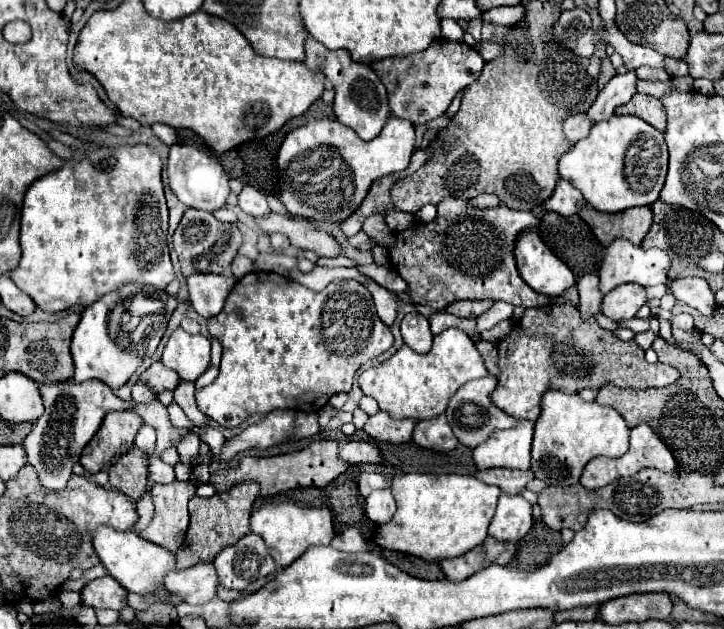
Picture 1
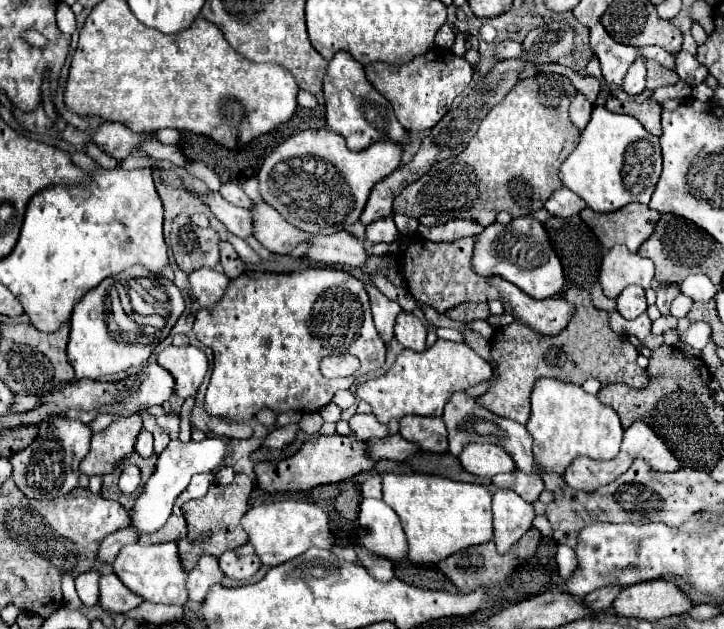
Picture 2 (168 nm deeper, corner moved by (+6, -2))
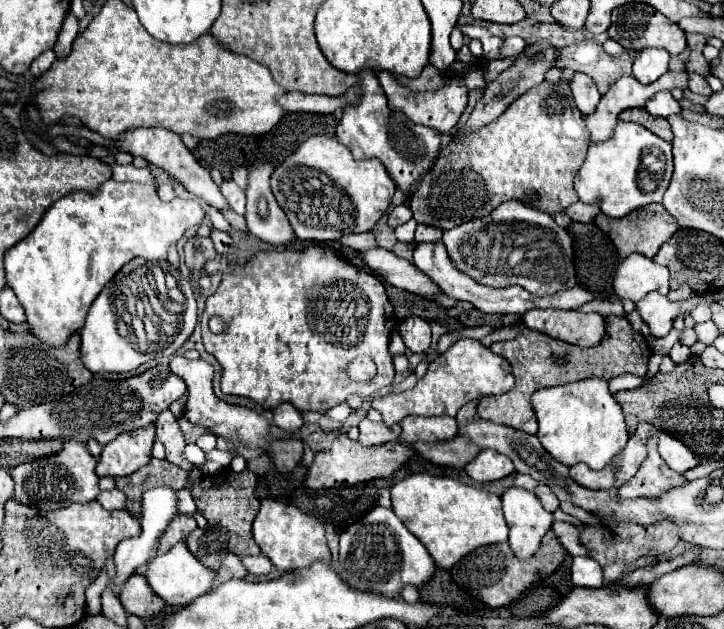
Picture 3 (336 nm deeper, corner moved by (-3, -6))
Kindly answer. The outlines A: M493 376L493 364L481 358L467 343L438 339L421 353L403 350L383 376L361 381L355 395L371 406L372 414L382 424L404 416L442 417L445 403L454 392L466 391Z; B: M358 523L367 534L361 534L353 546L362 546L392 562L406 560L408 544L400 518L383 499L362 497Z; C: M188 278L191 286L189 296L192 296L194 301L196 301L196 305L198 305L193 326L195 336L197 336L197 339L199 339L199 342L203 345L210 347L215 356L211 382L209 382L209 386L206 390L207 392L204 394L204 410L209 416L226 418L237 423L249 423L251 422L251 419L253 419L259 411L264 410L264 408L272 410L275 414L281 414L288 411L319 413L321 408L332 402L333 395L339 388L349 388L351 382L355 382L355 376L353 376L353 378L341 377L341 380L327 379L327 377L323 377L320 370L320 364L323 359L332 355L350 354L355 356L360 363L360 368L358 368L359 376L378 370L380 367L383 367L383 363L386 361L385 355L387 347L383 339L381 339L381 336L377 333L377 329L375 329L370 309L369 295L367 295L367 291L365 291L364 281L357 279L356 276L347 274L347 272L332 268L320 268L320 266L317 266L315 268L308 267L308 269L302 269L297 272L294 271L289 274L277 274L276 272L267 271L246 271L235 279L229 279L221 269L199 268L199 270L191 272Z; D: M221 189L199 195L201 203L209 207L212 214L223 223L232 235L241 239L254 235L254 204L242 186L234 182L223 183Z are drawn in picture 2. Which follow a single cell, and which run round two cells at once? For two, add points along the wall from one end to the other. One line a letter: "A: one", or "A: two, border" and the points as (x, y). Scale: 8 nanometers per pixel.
A: one
B: one
C: two, border (230, 279), (222, 297), (216, 303), (209, 308), (198, 309)
D: two, border (219, 191), (230, 203), (251, 209)

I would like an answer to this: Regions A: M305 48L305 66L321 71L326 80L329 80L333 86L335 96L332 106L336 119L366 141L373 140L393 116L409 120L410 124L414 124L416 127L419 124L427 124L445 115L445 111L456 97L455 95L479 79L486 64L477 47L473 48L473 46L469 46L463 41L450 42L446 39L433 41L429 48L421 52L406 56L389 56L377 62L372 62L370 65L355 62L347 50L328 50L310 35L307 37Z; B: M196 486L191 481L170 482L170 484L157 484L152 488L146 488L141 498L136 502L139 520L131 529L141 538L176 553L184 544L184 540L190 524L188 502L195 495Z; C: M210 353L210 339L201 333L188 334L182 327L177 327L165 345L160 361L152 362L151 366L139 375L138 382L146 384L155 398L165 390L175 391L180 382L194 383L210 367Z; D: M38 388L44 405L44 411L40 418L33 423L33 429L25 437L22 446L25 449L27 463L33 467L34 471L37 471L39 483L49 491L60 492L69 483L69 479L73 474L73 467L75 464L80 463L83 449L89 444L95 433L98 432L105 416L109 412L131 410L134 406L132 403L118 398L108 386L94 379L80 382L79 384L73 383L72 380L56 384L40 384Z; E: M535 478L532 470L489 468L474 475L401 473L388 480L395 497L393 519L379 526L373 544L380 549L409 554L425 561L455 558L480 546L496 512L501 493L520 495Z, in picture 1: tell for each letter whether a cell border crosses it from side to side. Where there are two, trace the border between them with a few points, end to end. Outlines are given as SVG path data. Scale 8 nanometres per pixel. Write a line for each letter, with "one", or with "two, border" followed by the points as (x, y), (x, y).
A: two, border (370, 65), (386, 90), (388, 106), (393, 115)
B: two, border (152, 488), (152, 517), (150, 522), (137, 532)
C: two, border (160, 361), (176, 371), (182, 381)
D: one
E: two, border (473, 475), (487, 484), (496, 486), (502, 492)

